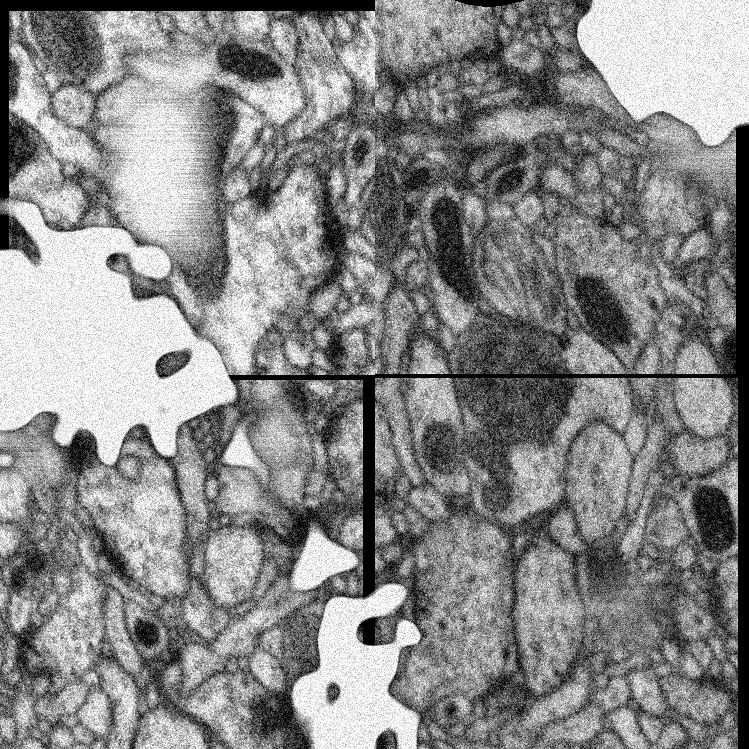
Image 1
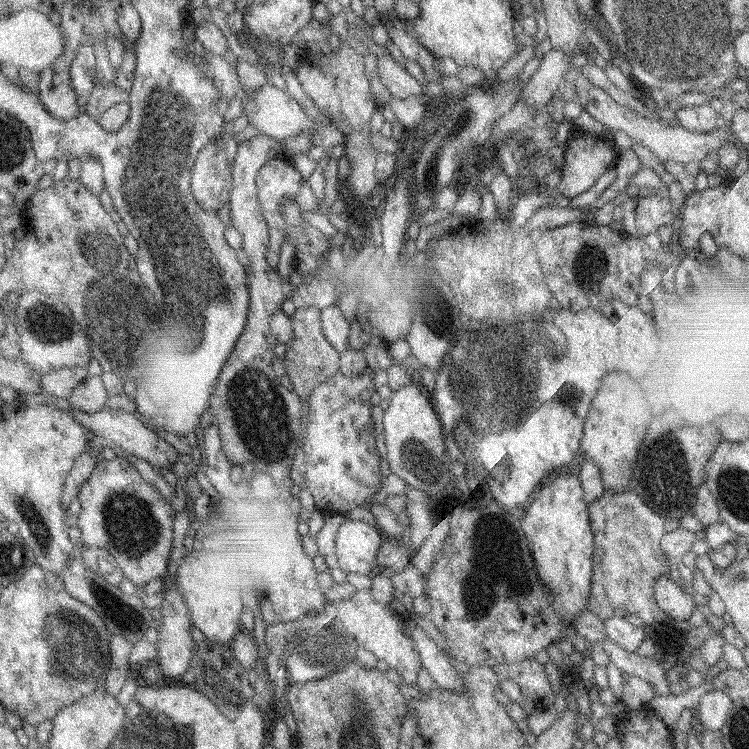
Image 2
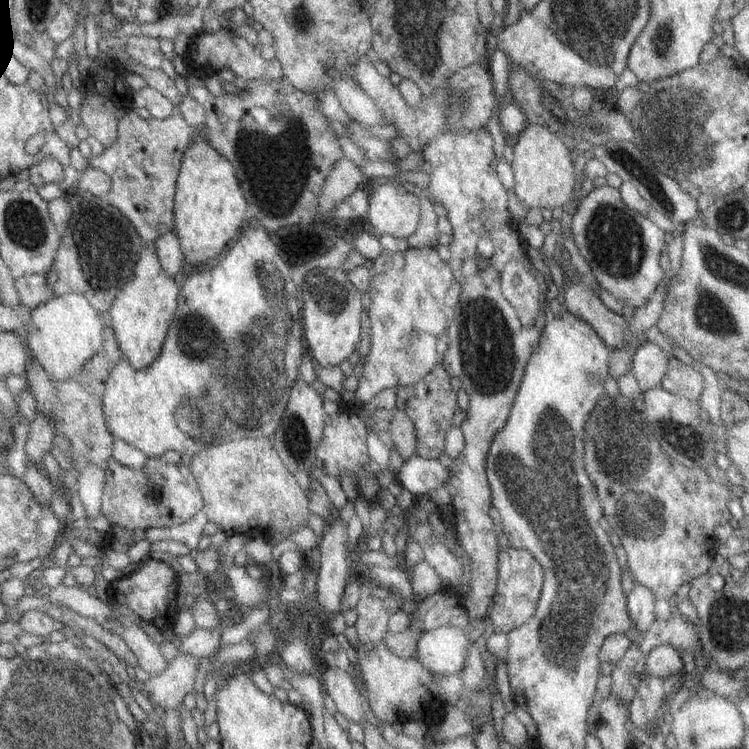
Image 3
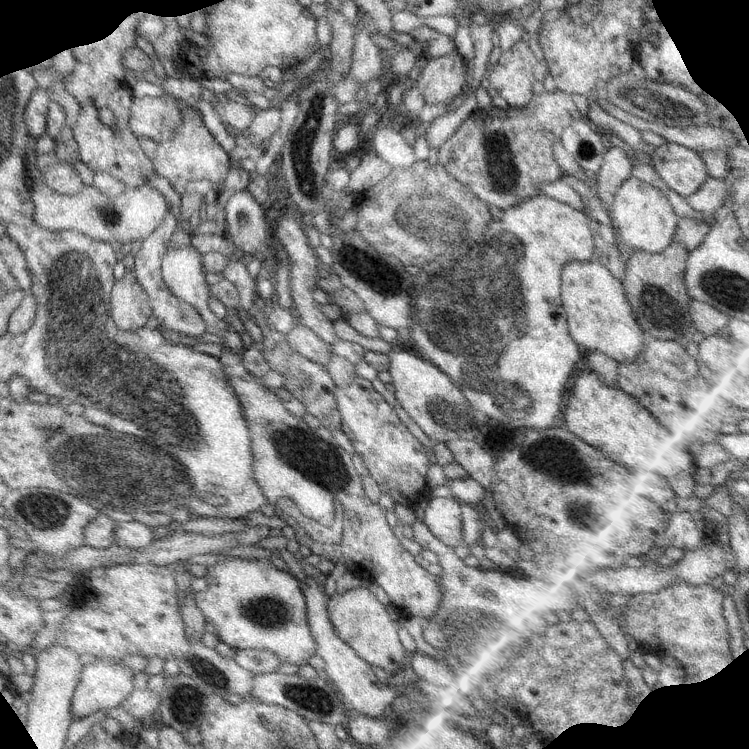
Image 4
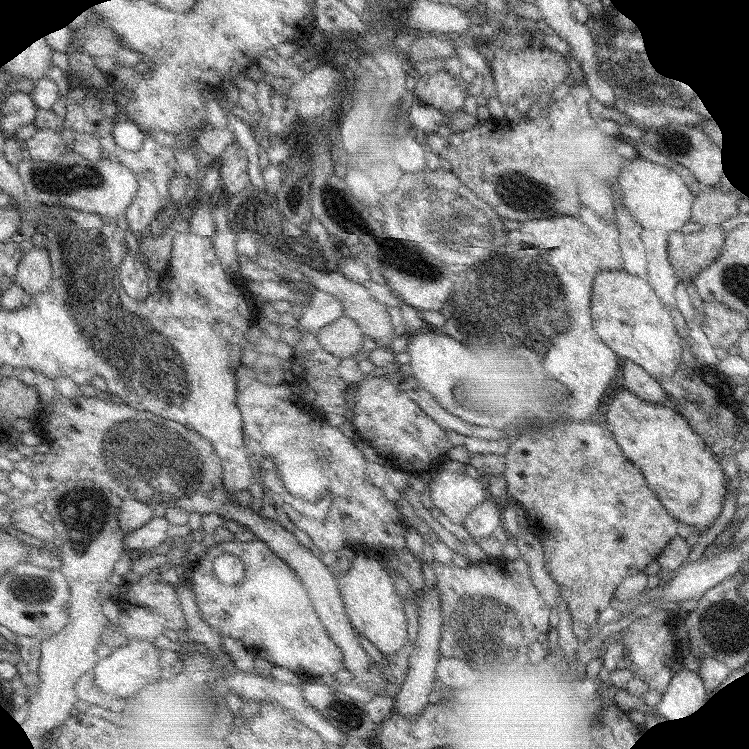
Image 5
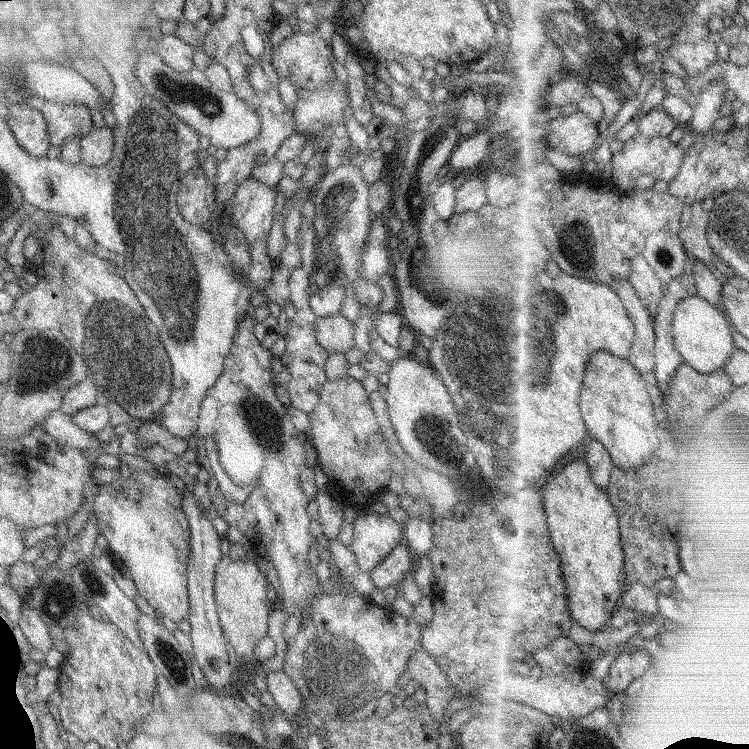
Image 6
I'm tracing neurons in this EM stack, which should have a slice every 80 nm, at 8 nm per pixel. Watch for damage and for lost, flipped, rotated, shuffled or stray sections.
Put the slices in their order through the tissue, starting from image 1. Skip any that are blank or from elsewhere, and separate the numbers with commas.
1, 5, 6, 4, 2, 3

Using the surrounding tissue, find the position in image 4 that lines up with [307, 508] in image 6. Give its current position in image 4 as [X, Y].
[386, 516]

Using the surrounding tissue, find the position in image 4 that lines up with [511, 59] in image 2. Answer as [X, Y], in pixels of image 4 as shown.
[321, 33]

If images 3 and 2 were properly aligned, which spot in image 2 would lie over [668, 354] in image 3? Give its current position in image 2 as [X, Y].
[69, 409]

